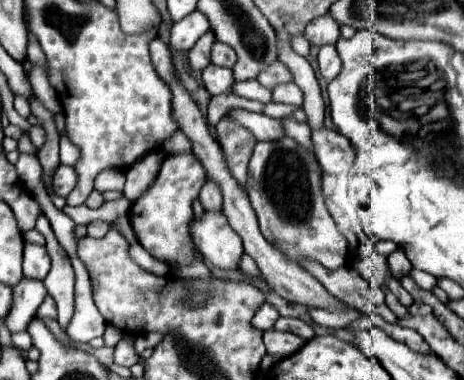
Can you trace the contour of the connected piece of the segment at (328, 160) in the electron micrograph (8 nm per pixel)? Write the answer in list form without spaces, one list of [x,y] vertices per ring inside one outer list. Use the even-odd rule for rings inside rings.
[[[321,128],[311,134],[315,156],[323,172],[341,174],[347,172],[355,162],[355,148],[349,138],[343,134],[337,134],[335,130]]]

